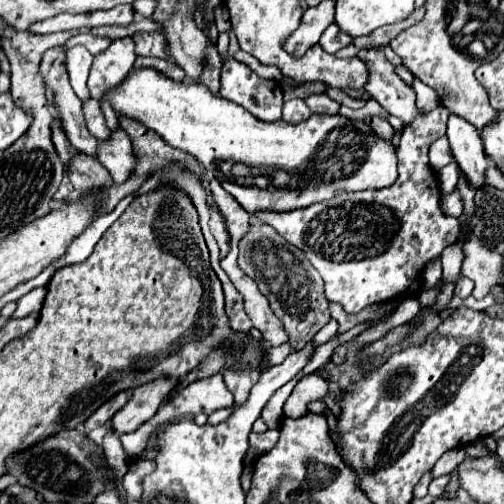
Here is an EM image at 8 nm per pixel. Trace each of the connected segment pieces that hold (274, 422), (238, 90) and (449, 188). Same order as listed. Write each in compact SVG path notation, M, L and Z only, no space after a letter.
M292 380L290 384L284 384L282 388L278 388L278 392L274 392L274 396L266 402L266 406L262 408L260 412L260 420L266 422L266 426L280 426L282 418L284 418L284 412L282 412L282 406L286 402L286 398L290 396L292 388L296 386L296 380Z
M220 32L218 36L217 50L224 60L224 68L222 68L222 82L220 82L220 96L226 100L234 100L236 104L242 104L250 114L258 116L258 120L266 120L266 122L274 122L280 120L282 116L282 88L278 82L274 80L266 80L260 78L254 70L250 70L246 64L234 60L226 52L229 45L229 33Z
M448 164L438 172L438 180L440 180L440 190L444 196L448 196L450 192L454 192L454 184L458 182L458 172L456 172L456 164Z

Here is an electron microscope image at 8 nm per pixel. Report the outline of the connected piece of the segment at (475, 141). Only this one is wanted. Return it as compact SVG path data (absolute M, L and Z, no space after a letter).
M450 112L446 136L450 140L454 160L462 168L462 172L466 172L466 178L470 180L470 184L482 186L484 170L488 162L486 162L486 152L478 130L462 116L456 116L454 112Z

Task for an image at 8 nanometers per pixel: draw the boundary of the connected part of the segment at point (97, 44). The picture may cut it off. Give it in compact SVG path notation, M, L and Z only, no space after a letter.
M78 34L78 36L72 36L72 38L64 44L64 48L68 50L68 48L72 48L72 46L76 46L76 44L82 44L82 46L86 46L92 54L98 54L98 52L102 52L102 50L108 48L110 38L98 38L98 36L92 36L92 34Z

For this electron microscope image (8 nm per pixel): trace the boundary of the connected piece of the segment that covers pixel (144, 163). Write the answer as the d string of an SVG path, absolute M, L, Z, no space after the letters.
M120 118L120 124L122 124L122 128L126 128L126 132L132 140L136 168L126 182L110 186L110 208L114 208L124 196L136 192L148 174L152 174L154 170L162 168L168 162L190 164L196 172L200 172L190 154L170 148L156 132L150 132L148 128L144 128L142 124L138 124L136 120L130 120L130 118Z

